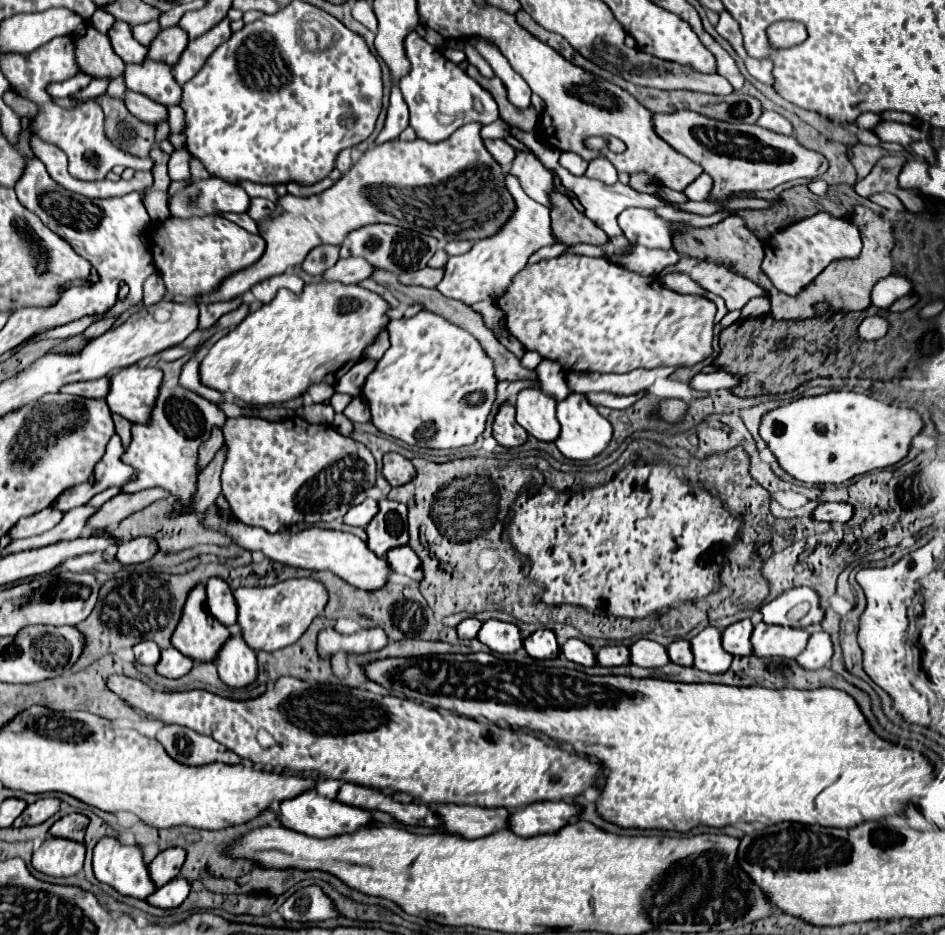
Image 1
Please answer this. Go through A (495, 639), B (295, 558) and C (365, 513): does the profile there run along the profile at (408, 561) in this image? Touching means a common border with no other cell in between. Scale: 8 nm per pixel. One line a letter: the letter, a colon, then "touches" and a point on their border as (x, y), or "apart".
A: apart
B: touches (389, 562)
C: apart

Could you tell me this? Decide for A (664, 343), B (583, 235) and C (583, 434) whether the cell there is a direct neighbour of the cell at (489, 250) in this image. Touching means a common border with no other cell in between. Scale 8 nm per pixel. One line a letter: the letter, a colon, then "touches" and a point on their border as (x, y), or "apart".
A: touches (511, 280)
B: touches (550, 225)
C: apart

